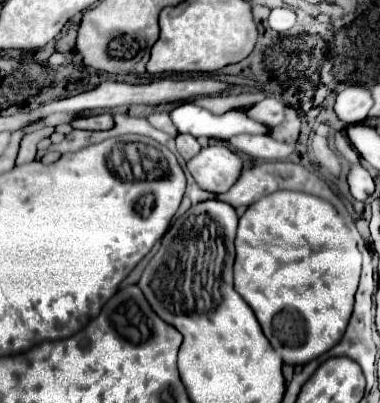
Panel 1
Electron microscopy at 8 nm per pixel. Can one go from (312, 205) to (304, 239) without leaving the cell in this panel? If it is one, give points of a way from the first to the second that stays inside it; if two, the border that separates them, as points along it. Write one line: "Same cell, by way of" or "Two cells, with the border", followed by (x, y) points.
Same cell, by way of (319, 220), (295, 236)

